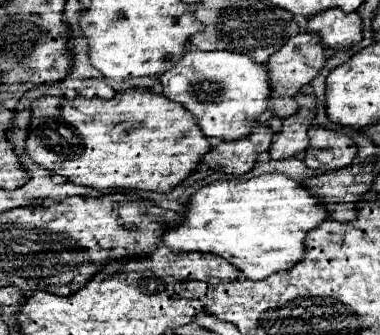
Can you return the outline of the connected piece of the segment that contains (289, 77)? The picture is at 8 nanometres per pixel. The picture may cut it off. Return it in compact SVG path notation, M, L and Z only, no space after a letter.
M299 32L295 38L291 38L279 52L275 52L269 62L267 62L267 70L269 70L269 80L273 86L273 96L271 96L271 112L287 118L297 114L299 104L295 100L291 100L303 86L307 86L325 66L325 46L321 42L321 38L315 32Z

